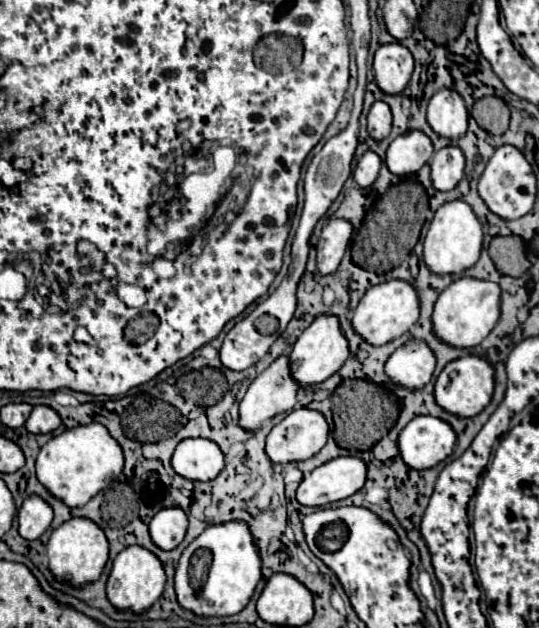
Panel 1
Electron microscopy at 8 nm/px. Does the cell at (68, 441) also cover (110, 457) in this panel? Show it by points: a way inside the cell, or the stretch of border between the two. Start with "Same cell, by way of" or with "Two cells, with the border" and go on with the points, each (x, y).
Same cell, by way of (89, 447)

